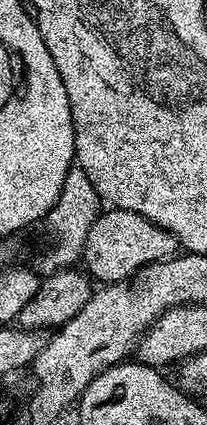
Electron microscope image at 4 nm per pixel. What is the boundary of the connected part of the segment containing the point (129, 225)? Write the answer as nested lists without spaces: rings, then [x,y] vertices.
[[[108,208],[98,214],[86,232],[82,266],[97,283],[127,282],[142,267],[163,262],[177,250],[176,238],[166,228],[146,220],[146,216],[138,216],[138,212]]]

